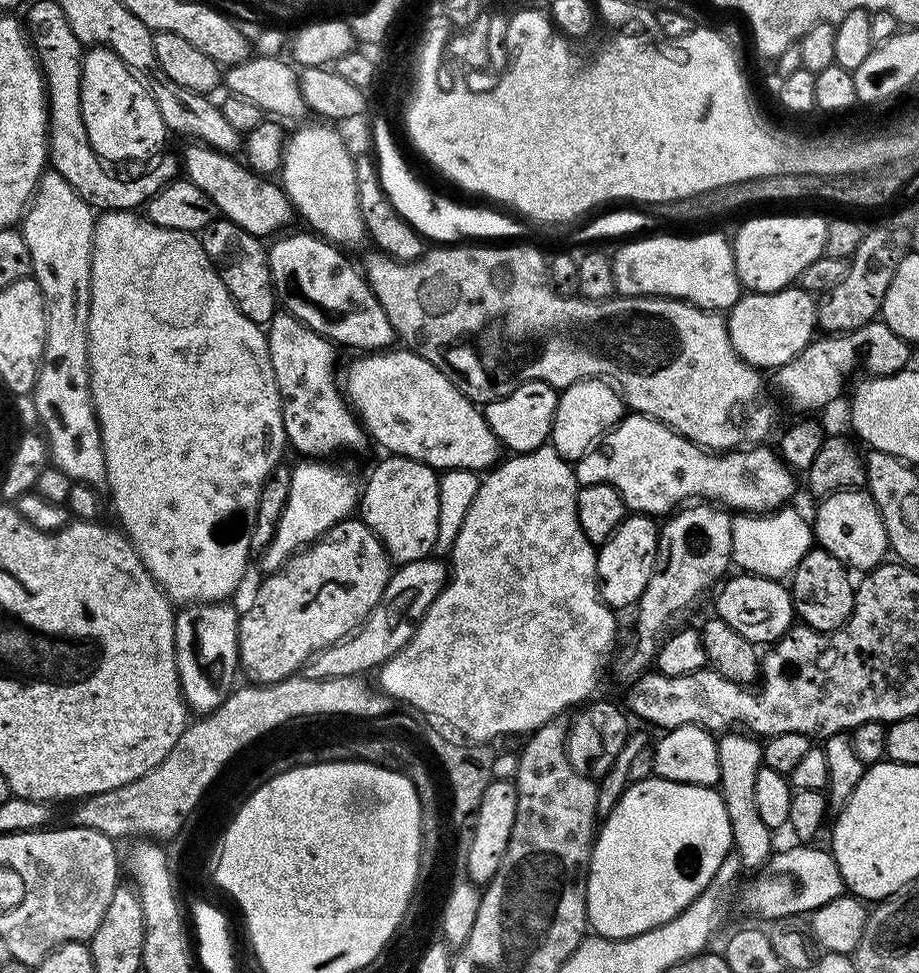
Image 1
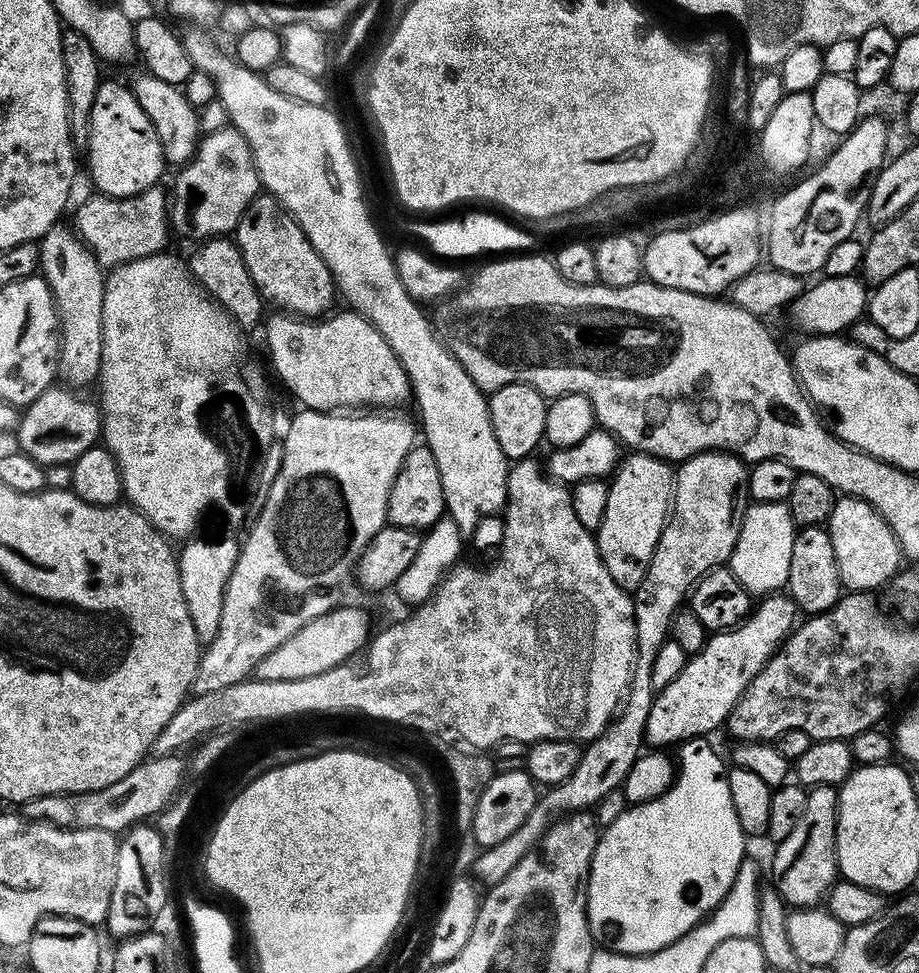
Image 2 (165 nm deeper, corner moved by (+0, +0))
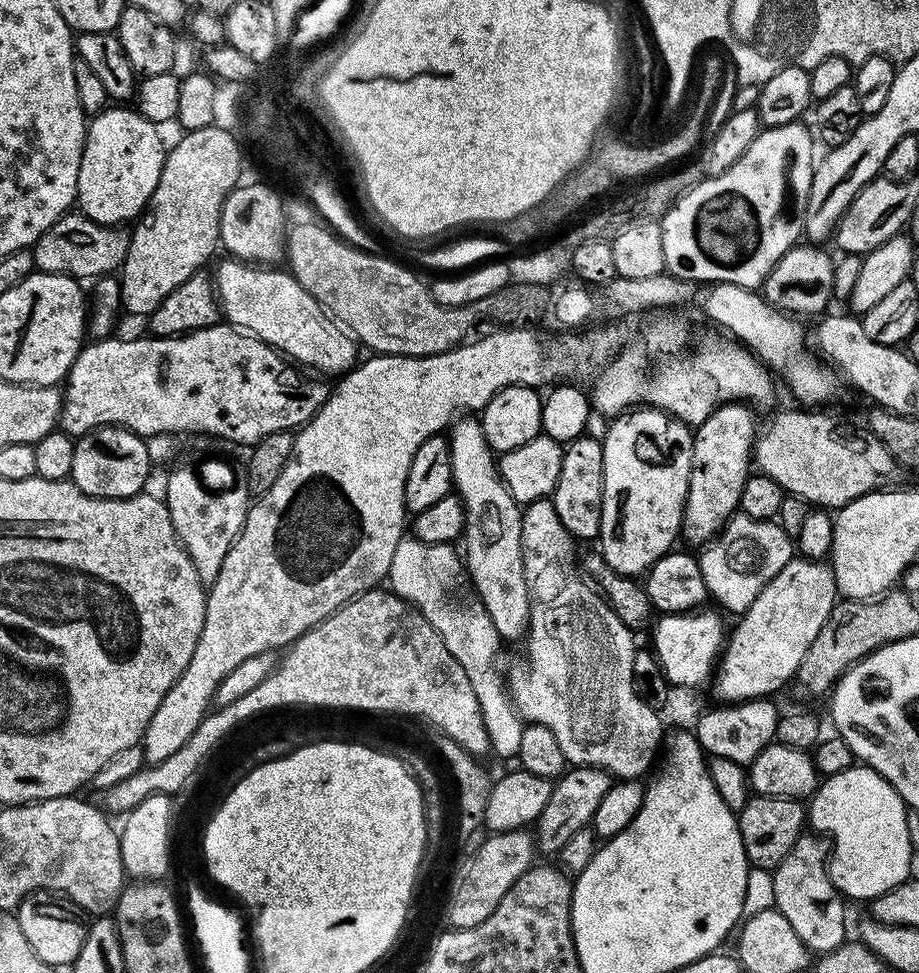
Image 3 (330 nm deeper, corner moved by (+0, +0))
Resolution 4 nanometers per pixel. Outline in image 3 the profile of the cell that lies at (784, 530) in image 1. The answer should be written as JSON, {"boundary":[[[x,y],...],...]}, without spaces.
{"boundary":[[[737,514],[701,552],[704,553],[699,553],[698,559],[709,597],[717,600],[725,613],[743,614],[754,598],[762,594],[770,578],[774,578],[774,574],[794,558],[794,544],[779,523]]]}

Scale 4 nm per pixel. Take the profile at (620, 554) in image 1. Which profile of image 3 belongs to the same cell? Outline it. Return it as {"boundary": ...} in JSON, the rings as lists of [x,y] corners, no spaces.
{"boundary":[[[637,406],[620,413],[611,421],[608,433],[602,436],[604,449],[604,485],[602,486],[602,526],[598,537],[598,551],[604,561],[623,576],[640,578],[668,552],[682,536],[684,507],[690,486],[692,469],[693,429],[676,416],[660,408]]]}

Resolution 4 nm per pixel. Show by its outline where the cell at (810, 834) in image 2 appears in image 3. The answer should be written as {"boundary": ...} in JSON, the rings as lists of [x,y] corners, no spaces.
{"boundary":[[[801,834],[798,842],[782,858],[782,862],[772,872],[774,878],[775,909],[794,926],[794,934],[802,938],[809,953],[823,954],[833,952],[840,944],[845,943],[844,904],[845,897],[834,886],[828,873],[830,848],[825,837],[820,834]]]}

